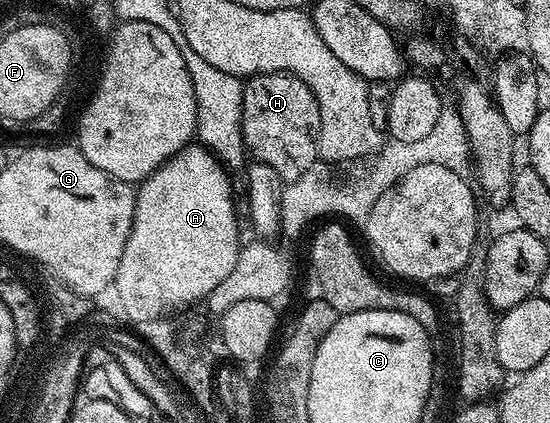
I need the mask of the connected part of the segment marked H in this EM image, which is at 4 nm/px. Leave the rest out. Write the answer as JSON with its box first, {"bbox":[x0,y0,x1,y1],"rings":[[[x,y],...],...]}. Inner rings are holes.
{"bbox":[240,69,320,184],"rings":[[[276,69],[253,74],[244,83],[240,124],[247,154],[257,163],[270,165],[285,184],[301,179],[317,166],[314,136],[320,129],[320,110],[314,93],[298,77]]]}

